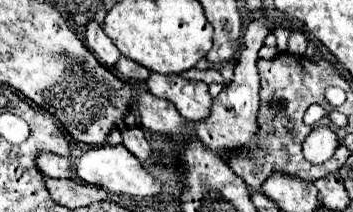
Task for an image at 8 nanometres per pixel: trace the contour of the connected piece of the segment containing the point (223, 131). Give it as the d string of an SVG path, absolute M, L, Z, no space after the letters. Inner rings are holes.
M261 17L249 23L247 31L243 33L241 39L241 53L239 53L239 63L235 69L235 77L231 81L231 85L223 87L223 91L213 97L211 103L211 113L207 119L197 121L195 123L195 133L199 135L199 139L211 147L213 153L217 153L221 157L221 153L231 151L231 149L241 149L243 145L249 145L257 133L257 111L259 111L259 73L257 73L257 51L263 47L263 39L269 35L269 27L271 23Z

